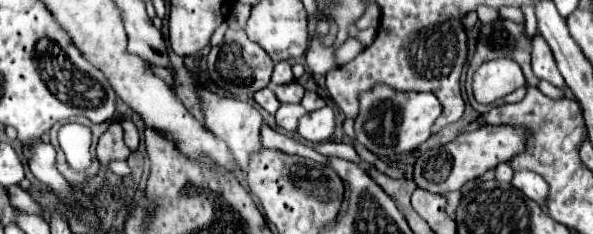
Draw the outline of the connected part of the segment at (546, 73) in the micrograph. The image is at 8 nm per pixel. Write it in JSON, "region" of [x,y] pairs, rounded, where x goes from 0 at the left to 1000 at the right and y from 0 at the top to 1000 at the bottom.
{"region":[[[904,141],[901,158],[901,218],[897,218],[897,295],[904,312],[907,338],[917,338],[924,355],[931,355],[934,372],[948,380],[951,397],[958,389],[958,363],[951,346],[951,329],[944,321],[938,269],[934,269],[934,235],[924,201],[924,184]]]}

